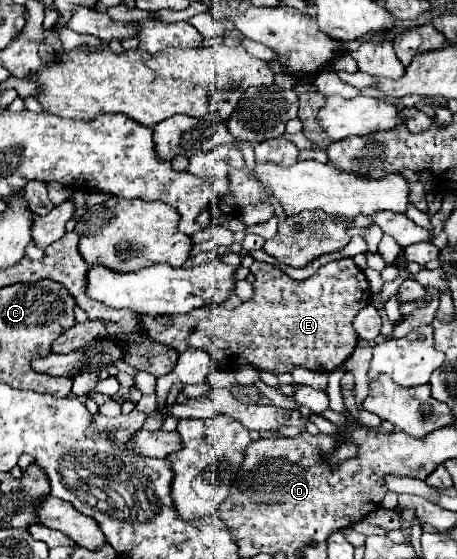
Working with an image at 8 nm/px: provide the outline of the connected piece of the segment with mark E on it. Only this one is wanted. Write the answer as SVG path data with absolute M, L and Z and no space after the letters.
M352 257L338 259L332 263L326 263L318 269L316 275L304 281L296 281L282 273L280 269L268 265L268 263L254 263L252 273L256 277L254 285L254 295L244 301L236 309L226 309L224 305L210 305L204 309L192 309L192 313L172 317L172 315L158 315L158 317L146 317L142 315L142 323L146 325L146 333L160 341L166 343L168 347L174 347L176 351L186 351L188 347L198 347L204 349L212 355L216 367L226 367L234 369L240 365L252 365L252 367L262 367L272 373L284 373L290 371L292 367L306 367L310 371L320 371L320 373L330 373L338 365L342 365L354 351L358 337L356 331L352 329L352 317L372 301L372 291L368 285L368 279L362 269L358 269L352 261Z

